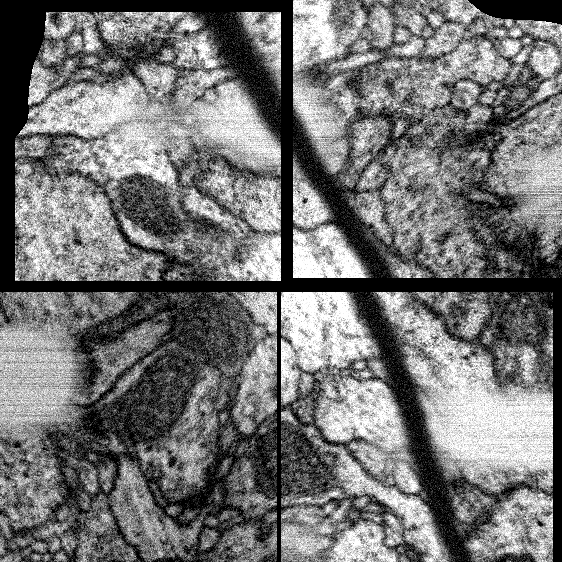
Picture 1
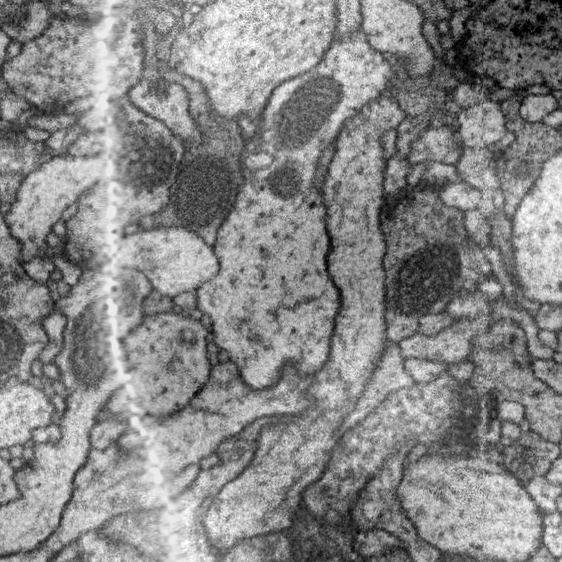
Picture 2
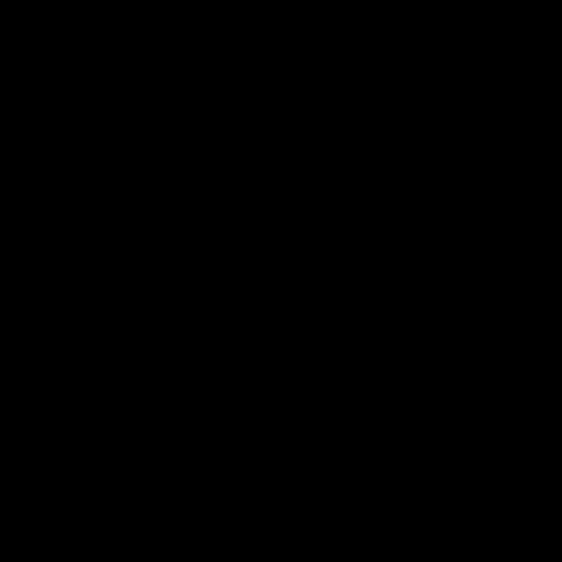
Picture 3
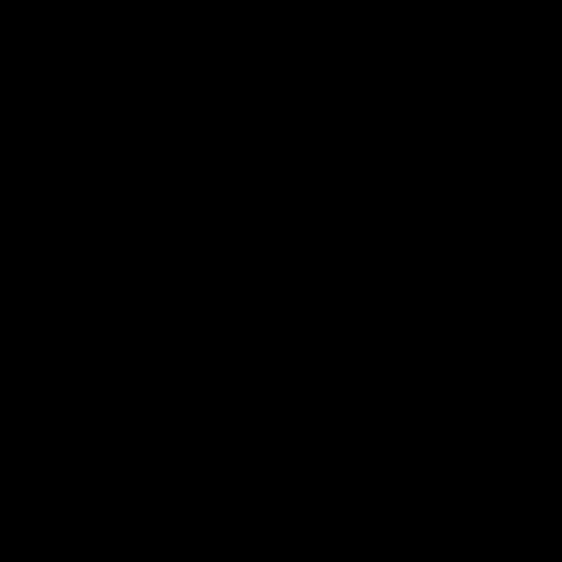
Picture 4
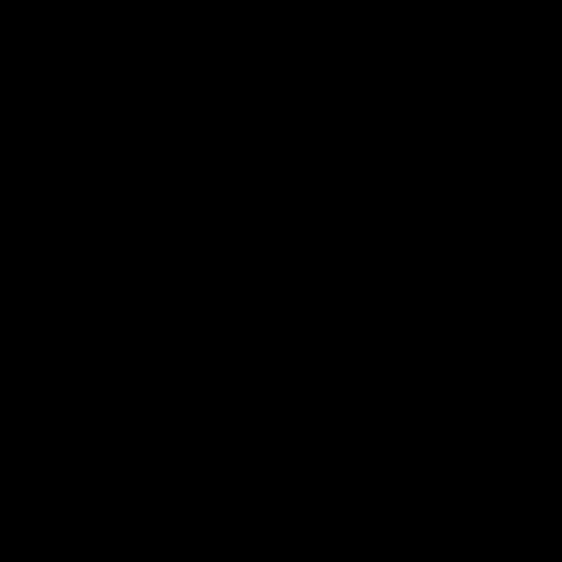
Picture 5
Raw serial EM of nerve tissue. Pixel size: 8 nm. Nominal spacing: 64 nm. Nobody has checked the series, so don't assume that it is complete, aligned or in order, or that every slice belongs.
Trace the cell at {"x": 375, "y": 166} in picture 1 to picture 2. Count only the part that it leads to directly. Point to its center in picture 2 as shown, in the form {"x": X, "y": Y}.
{"x": 421, "y": 370}

